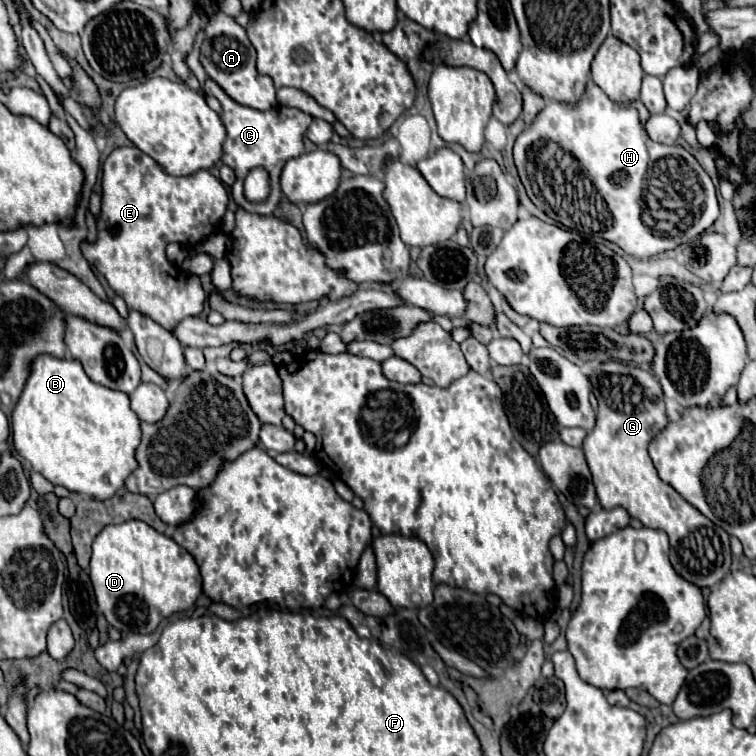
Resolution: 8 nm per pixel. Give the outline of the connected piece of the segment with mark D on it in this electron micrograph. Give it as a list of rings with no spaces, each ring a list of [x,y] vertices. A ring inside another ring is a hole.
[[[130,519],[120,525],[108,525],[96,535],[90,557],[90,581],[94,587],[98,609],[102,611],[106,621],[122,635],[152,633],[162,621],[162,617],[170,617],[176,611],[192,607],[202,593],[200,569],[194,557],[184,551],[172,537],[158,533],[156,529],[138,519]]]

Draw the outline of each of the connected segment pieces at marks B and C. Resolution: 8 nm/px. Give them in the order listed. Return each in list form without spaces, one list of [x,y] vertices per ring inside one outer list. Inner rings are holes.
[[[38,355],[32,363],[30,377],[12,413],[12,439],[16,451],[32,465],[34,471],[42,473],[52,485],[62,485],[72,493],[104,501],[112,499],[112,495],[124,489],[124,481],[138,467],[136,447],[140,445],[142,431],[140,419],[130,409],[130,399],[126,393],[112,391],[90,381],[82,363],[76,359]]]
[[[210,77],[204,83],[204,91],[206,91],[206,95],[216,97],[220,101],[222,109],[224,109],[222,123],[226,127],[226,141],[224,141],[224,147],[222,147],[224,153],[220,157],[220,163],[232,167],[234,173],[236,173],[236,183],[232,185],[234,203],[244,211],[252,211],[254,215],[272,215],[272,211],[276,211],[280,201],[284,199],[284,195],[280,191],[280,171],[282,171],[282,167],[288,159],[304,153],[304,133],[308,129],[308,123],[312,123],[312,117],[298,111],[298,109],[282,107],[282,105],[276,105],[270,111],[250,109],[246,105],[236,103],[232,97],[228,97],[224,93],[224,89],[216,81],[212,81]],[[254,167],[264,167],[270,173],[272,193],[270,193],[266,203],[250,203],[244,197],[242,183],[244,183],[244,177],[248,175],[248,171],[254,169]]]

